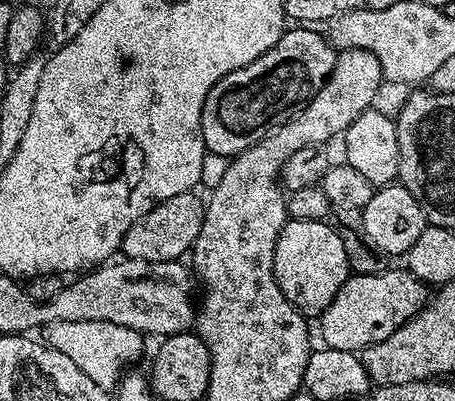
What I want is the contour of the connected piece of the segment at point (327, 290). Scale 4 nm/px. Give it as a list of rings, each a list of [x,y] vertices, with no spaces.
[[[288,219],[275,243],[273,270],[277,286],[285,298],[289,298],[291,305],[308,318],[318,317],[326,310],[349,275],[345,246],[341,246],[341,238],[337,238],[326,219]]]

